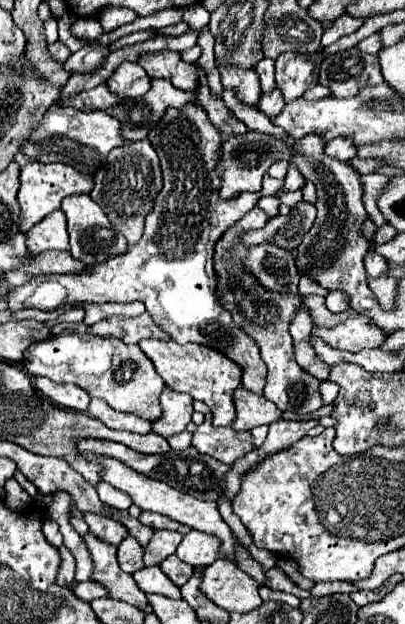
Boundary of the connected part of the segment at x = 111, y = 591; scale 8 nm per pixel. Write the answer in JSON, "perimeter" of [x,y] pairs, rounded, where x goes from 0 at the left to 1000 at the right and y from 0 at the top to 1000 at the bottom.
{"perimeter":[[[217,856],[207,859],[207,869],[217,875],[217,885],[227,891],[227,923],[222,929],[252,936],[267,946],[267,955],[281,962],[316,965],[336,974],[356,974],[365,968],[360,952],[341,946],[331,926],[296,913],[286,897],[286,875],[257,872],[252,865],[237,865],[237,859]]]}

